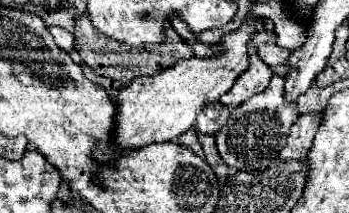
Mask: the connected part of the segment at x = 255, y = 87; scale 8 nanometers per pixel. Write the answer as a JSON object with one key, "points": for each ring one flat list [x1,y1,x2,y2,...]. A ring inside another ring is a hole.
{"points":[[248,41,248,59,250,59,250,67,244,73,240,73,232,89,220,97,220,103,228,107,238,107,242,101,250,99,252,95,268,87,272,79,272,69,258,57,252,41]]}

